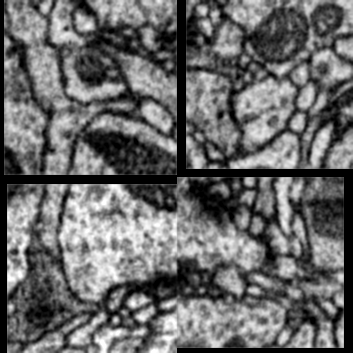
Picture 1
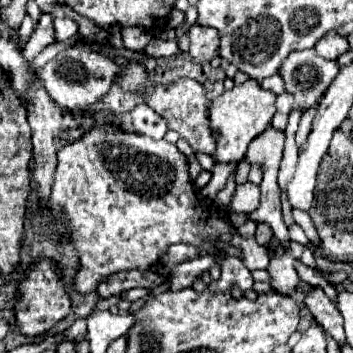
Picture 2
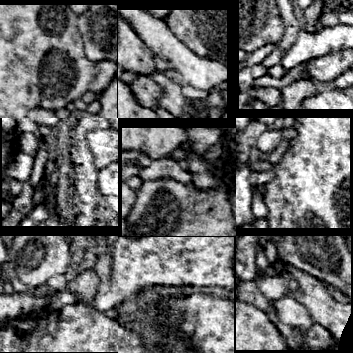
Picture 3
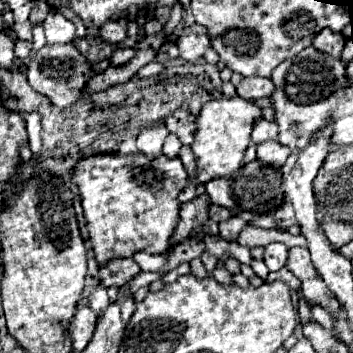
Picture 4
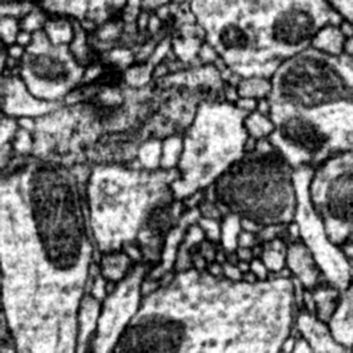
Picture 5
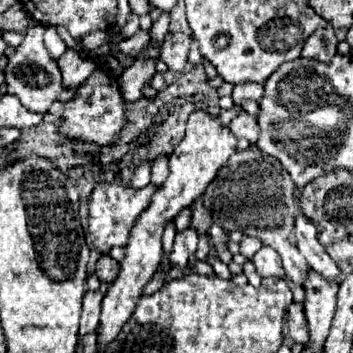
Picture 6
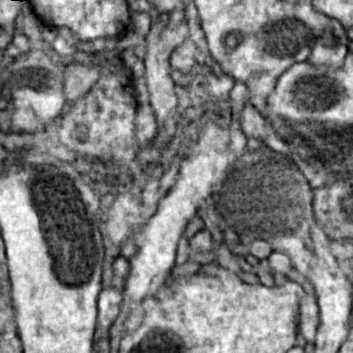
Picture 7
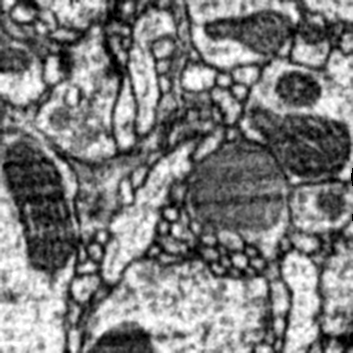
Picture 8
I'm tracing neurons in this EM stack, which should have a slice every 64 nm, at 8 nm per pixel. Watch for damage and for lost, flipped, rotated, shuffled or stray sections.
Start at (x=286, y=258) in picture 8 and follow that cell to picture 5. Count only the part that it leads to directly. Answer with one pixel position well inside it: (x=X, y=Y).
(x=326, y=298)

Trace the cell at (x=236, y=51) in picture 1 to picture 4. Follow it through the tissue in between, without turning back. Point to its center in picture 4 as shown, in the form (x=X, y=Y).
(x=193, y=41)

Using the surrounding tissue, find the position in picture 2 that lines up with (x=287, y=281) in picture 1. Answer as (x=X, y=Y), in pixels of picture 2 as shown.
(x=296, y=279)

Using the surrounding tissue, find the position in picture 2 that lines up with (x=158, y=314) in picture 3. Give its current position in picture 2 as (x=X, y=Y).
(x=45, y=209)

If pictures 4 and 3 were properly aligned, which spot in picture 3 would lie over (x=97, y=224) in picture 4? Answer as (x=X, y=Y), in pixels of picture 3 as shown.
(x=187, y=269)

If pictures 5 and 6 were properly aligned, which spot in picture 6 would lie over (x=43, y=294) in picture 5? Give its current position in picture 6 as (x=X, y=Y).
(x=38, y=303)

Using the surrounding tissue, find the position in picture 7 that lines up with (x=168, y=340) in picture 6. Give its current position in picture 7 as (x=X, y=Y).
(x=183, y=343)

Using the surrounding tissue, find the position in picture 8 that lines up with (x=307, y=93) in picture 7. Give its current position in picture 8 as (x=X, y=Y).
(x=289, y=89)

